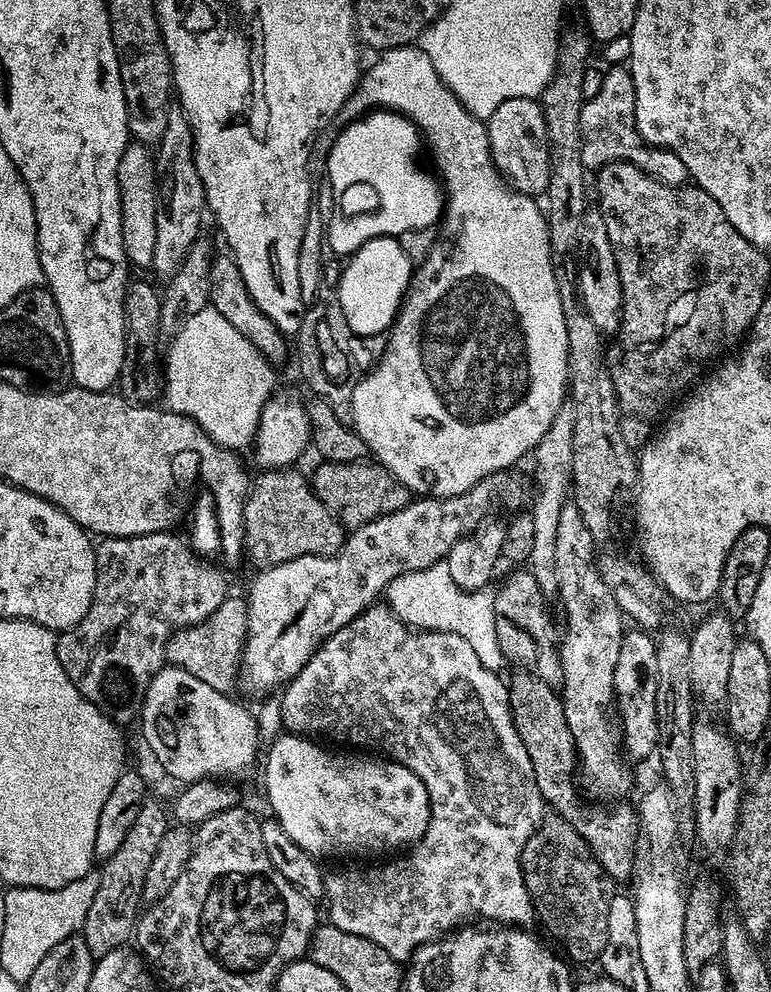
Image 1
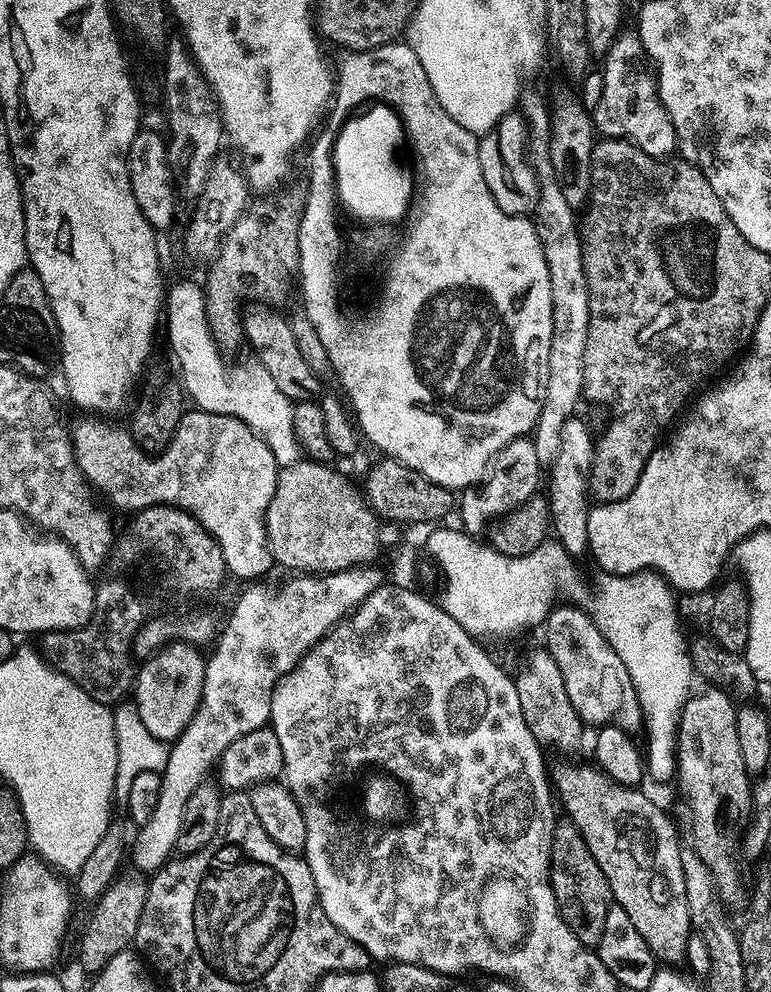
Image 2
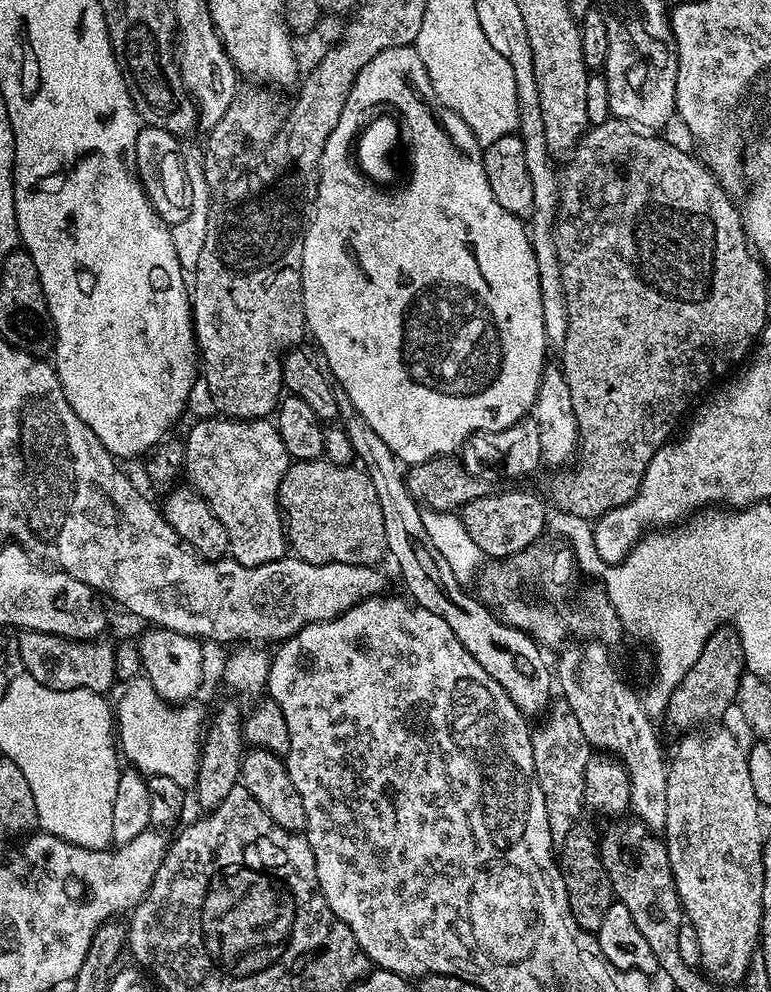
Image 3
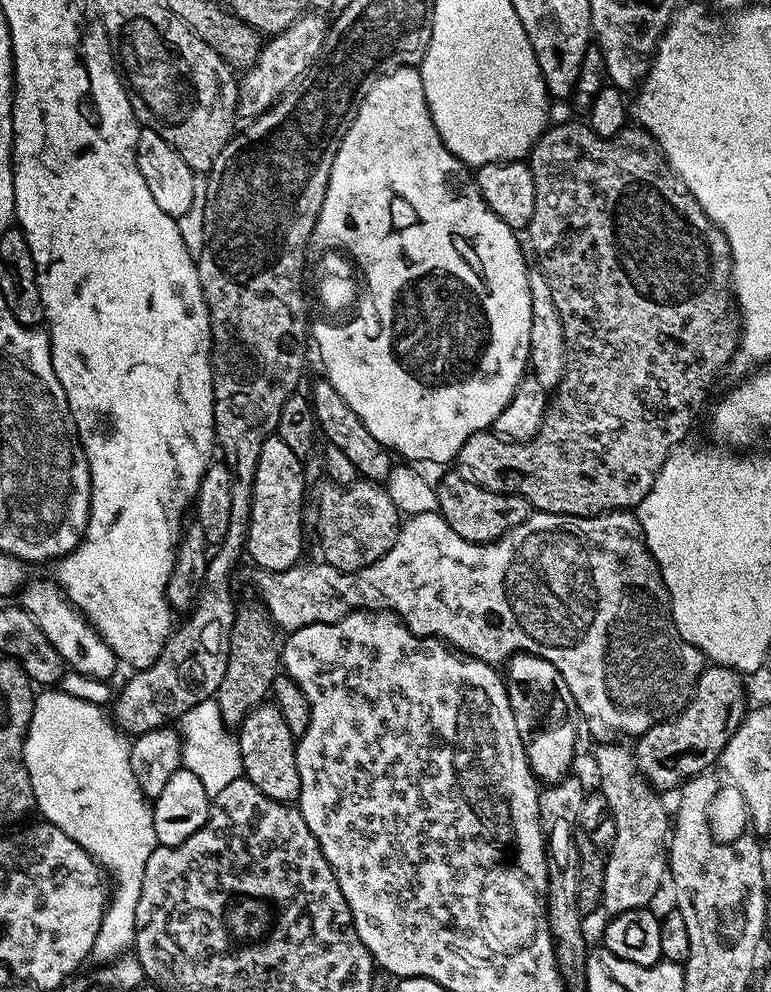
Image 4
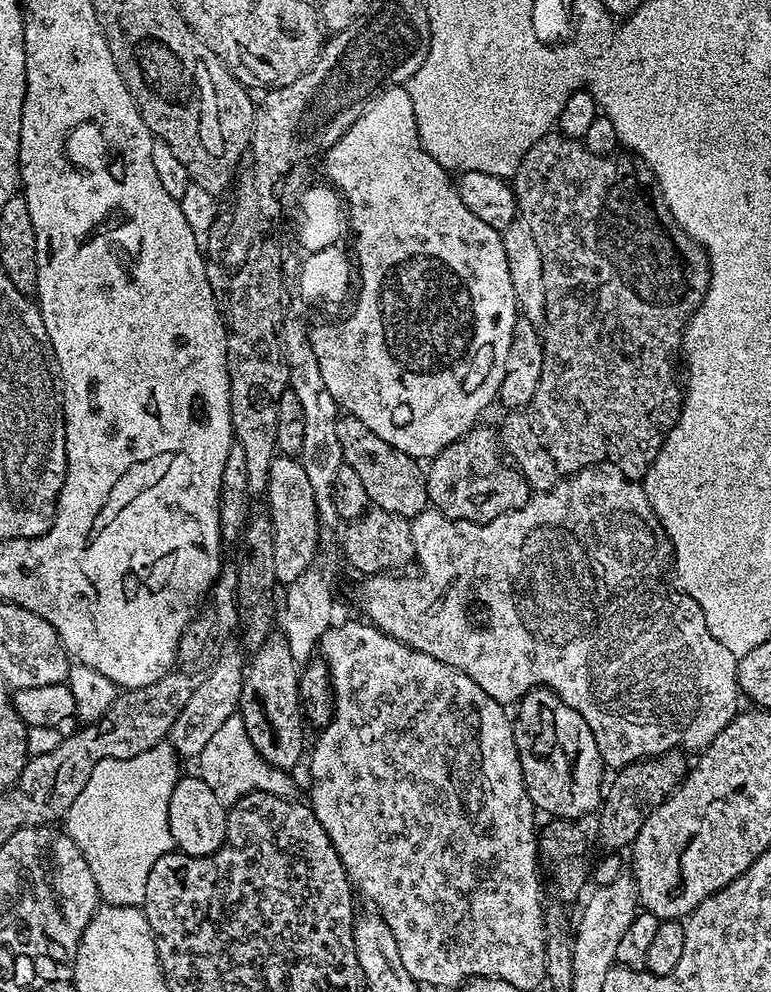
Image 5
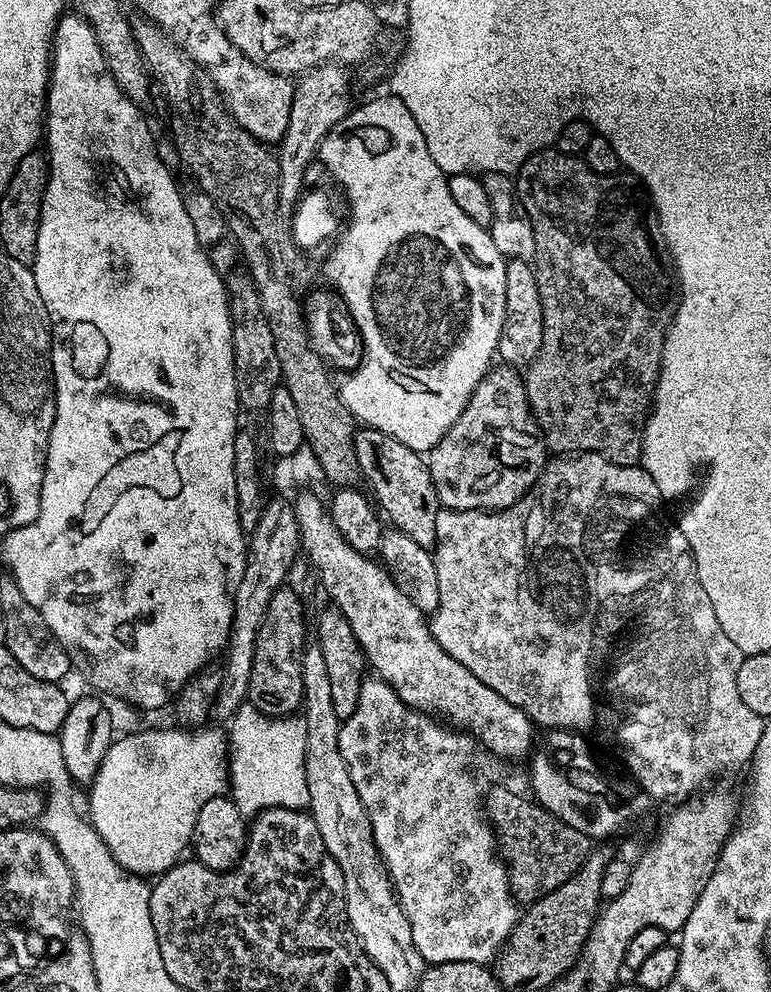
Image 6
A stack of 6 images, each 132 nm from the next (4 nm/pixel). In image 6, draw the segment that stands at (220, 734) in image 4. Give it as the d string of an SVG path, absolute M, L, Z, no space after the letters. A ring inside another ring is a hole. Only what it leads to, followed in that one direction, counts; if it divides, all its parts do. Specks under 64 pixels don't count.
M244 703L230 721L230 799L246 818L268 808L307 809L310 790L306 790L304 751L306 722L303 715L264 716L253 704Z

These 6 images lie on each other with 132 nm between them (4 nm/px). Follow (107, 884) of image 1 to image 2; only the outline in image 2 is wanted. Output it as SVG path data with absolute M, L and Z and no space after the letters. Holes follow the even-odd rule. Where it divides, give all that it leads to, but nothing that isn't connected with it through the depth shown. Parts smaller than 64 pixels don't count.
M139 870L121 871L110 887L95 901L92 917L88 920L88 929L84 932L84 941L80 944L80 964L89 974L101 972L114 958L114 954L129 951L136 939L138 918L142 918L142 906L146 906L148 880Z

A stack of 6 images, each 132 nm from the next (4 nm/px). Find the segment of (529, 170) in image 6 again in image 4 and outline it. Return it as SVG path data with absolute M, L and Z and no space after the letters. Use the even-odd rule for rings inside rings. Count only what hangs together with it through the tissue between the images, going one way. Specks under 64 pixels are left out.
M584 122L555 124L543 132L530 153L534 178L534 218L530 218L526 235L536 251L539 271L544 273L546 282L550 282L550 298L554 306L558 306L558 318L562 318L566 366L560 384L551 393L544 421L531 440L513 442L497 436L491 430L475 432L462 446L458 468L465 480L472 480L491 492L521 496L535 511L567 516L597 516L603 512L635 509L644 501L646 494L650 494L656 471L677 446L685 443L684 435L691 430L696 415L703 410L716 375L727 366L731 356L737 355L740 322L734 311L730 246L720 227L704 213L684 183L672 173L672 167L656 145L655 138L639 126L626 126L610 138L602 138Z

